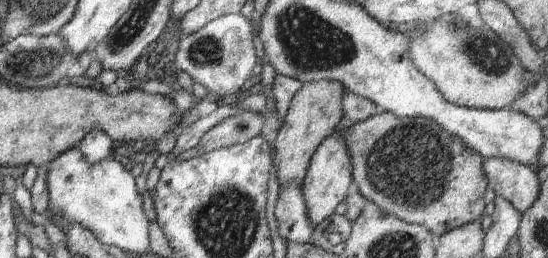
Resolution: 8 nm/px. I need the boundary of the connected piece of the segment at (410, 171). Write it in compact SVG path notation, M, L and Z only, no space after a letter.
M388 111L351 124L343 132L353 168L353 187L386 214L407 223L423 224L437 236L481 220L484 194L490 187L483 169L484 157L461 138L448 134L438 123L426 117L397 117Z

